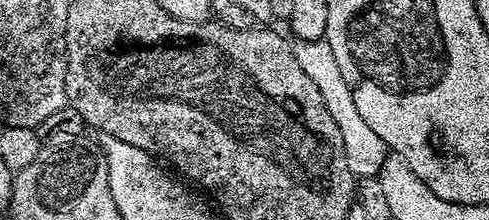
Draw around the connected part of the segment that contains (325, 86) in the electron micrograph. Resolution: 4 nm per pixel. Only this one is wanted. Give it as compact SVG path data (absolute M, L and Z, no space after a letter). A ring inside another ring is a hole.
M298 40L293 43L293 50L300 68L312 79L321 98L326 104L332 120L336 122L340 130L341 140L344 142L345 158L348 168L352 170L357 179L377 176L387 157L390 155L389 148L382 138L361 118L356 104L352 101L351 91L348 84L344 82L344 76L340 66L336 66L336 58L333 57L331 47L321 40Z

